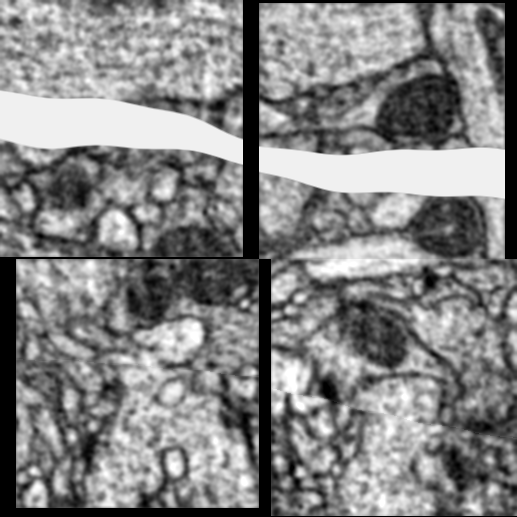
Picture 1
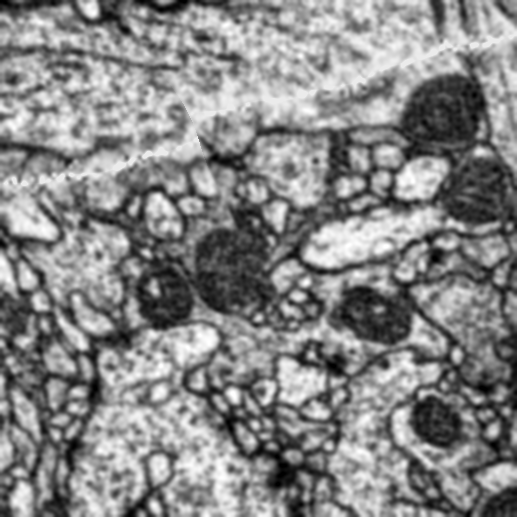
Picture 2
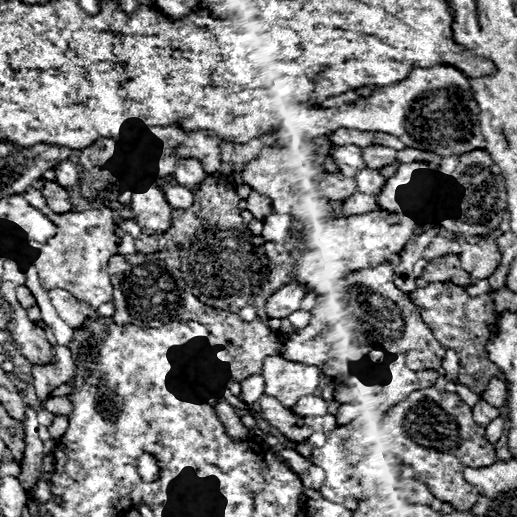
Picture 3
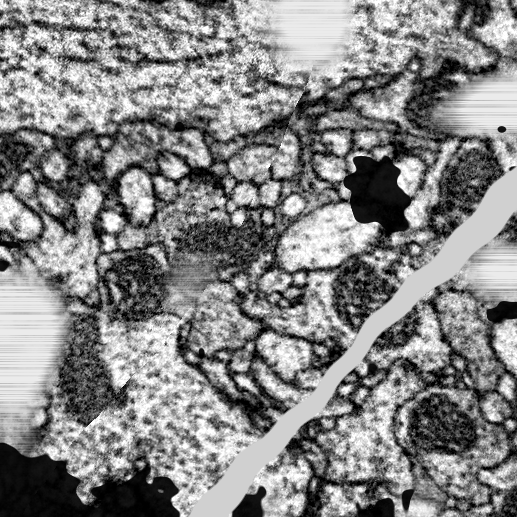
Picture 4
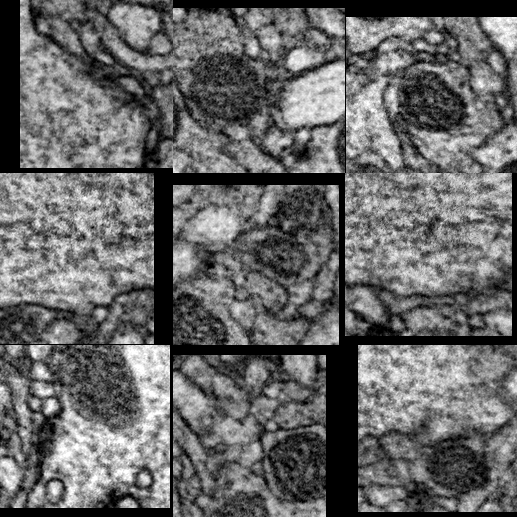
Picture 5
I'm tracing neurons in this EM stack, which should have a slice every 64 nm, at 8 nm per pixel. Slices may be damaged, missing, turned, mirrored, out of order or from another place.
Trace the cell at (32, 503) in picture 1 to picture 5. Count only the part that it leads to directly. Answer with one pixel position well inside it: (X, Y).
(7, 471)

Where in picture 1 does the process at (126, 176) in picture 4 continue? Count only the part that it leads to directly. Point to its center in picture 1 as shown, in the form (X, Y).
(114, 232)

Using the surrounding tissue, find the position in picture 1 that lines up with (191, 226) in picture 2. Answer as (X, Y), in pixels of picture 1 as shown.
(145, 229)

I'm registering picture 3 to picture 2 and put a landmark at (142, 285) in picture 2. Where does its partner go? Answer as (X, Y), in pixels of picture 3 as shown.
(131, 283)

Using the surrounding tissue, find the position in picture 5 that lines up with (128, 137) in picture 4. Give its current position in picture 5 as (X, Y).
(123, 306)

